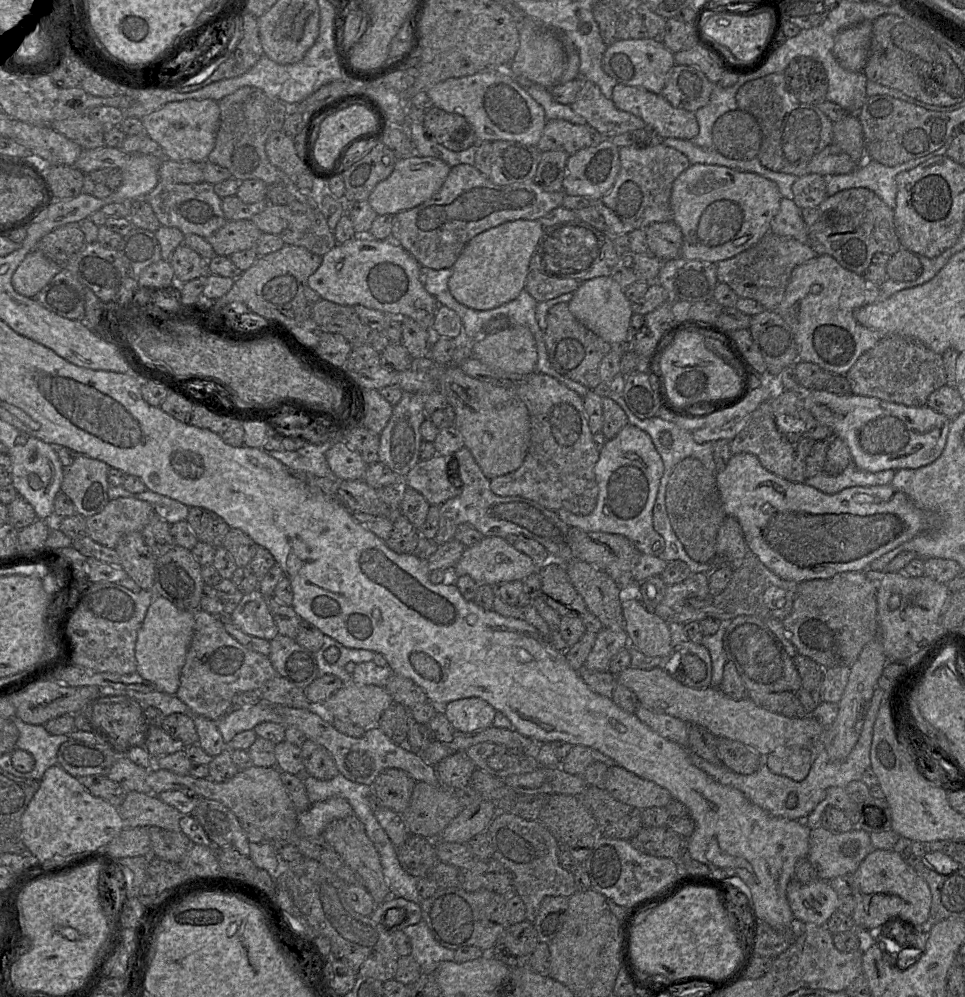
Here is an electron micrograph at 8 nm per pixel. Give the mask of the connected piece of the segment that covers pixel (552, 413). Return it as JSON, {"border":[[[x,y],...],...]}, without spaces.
{"border":[[[539,372],[515,384],[515,392],[529,414],[529,448],[518,469],[490,480],[491,491],[497,496],[523,497],[554,512],[565,509],[576,515],[590,514],[598,496],[594,469],[599,451],[593,442],[583,397]]]}

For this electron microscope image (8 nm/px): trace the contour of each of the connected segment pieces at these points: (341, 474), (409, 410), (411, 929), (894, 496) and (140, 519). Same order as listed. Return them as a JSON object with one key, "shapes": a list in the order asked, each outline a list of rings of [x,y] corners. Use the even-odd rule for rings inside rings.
{"shapes":[[[[337,442],[326,452],[326,460],[337,480],[363,480],[368,465],[343,442]]],[[[403,392],[401,400],[393,406],[392,415],[381,431],[378,450],[378,460],[400,476],[408,472],[419,462],[422,437],[420,426],[427,418],[424,409],[424,396],[412,392]]],[[[425,921],[407,926],[402,931],[410,939],[411,956],[420,965],[422,973],[434,974],[441,962],[454,961],[455,950],[440,945]]],[[[749,453],[732,455],[725,468],[715,473],[715,479],[724,512],[726,516],[733,517],[739,522],[749,553],[756,556],[777,576],[796,583],[814,579],[829,579],[843,572],[864,572],[873,560],[935,527],[935,517],[933,515],[926,514],[906,494],[892,487],[890,484],[882,486],[855,486],[835,494],[825,494],[813,487],[807,486],[803,482],[791,482],[768,472],[762,467],[758,458]]],[[[119,497],[110,500],[101,512],[86,518],[87,535],[97,543],[115,549],[123,535],[129,532],[141,532],[154,515],[153,505],[149,502]]]]}

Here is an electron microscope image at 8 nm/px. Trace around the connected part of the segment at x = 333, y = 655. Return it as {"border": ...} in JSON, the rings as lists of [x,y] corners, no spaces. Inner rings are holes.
{"border":[[[325,635],[322,647],[314,653],[318,675],[332,674],[345,685],[351,684],[351,674],[345,670],[348,662],[355,664],[373,660],[374,652],[365,649],[348,648]]]}

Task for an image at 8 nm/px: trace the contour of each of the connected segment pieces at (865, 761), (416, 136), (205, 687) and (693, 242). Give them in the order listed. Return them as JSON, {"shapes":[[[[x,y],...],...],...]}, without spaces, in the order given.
{"shapes":[[[[876,686],[874,694],[868,704],[862,729],[859,738],[849,753],[843,760],[833,760],[823,748],[820,741],[820,748],[816,750],[816,755],[807,777],[802,781],[794,781],[789,777],[774,774],[768,765],[761,763],[759,769],[751,775],[736,773],[724,765],[713,765],[693,752],[689,752],[689,757],[694,766],[704,771],[707,775],[722,785],[730,786],[741,791],[747,799],[773,816],[789,820],[804,821],[805,818],[824,800],[826,791],[831,787],[846,787],[854,780],[861,780],[862,774],[870,766],[870,747],[872,742],[872,732],[878,710],[886,693]]],[[[407,122],[407,132],[413,139],[415,154],[440,159],[450,167],[459,164],[474,165],[476,145],[472,145],[463,151],[451,151],[431,138],[425,132],[422,124]]],[[[201,609],[194,611],[194,633],[176,692],[176,696],[189,708],[190,714],[200,715],[212,721],[219,720],[232,709],[232,699],[237,693],[260,690],[266,681],[278,675],[268,656],[246,648],[226,631],[225,617],[227,616],[215,616]]],[[[691,164],[674,180],[670,198],[672,221],[683,234],[679,257],[717,263],[743,252],[770,232],[781,198],[777,184],[755,172]]]]}

